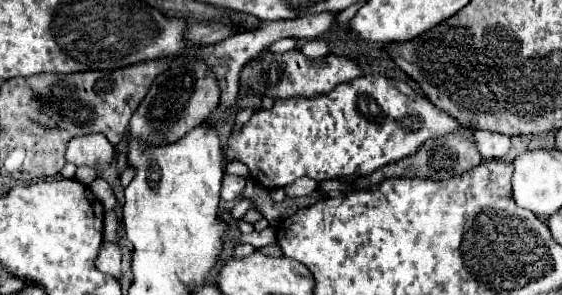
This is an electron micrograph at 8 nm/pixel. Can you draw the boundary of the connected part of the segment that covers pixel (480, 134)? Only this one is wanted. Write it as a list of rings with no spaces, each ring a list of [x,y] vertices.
[[[473,131],[475,145],[479,147],[483,159],[499,159],[507,155],[511,147],[511,137],[501,135],[501,133],[491,133],[491,131]]]

